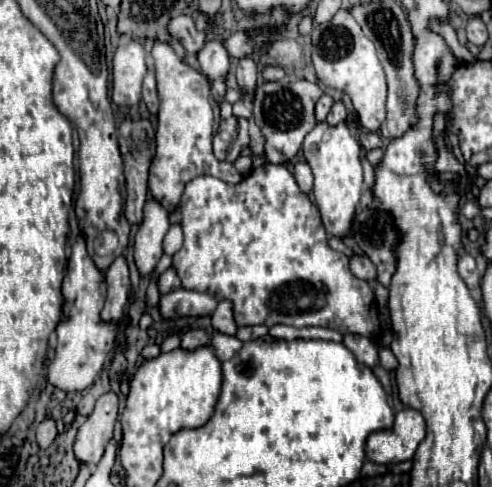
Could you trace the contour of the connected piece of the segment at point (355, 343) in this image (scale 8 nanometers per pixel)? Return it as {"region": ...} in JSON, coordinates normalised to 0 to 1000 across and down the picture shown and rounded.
{"region":[[[699,688],[699,708],[748,754],[768,749],[768,713],[736,688]]]}

